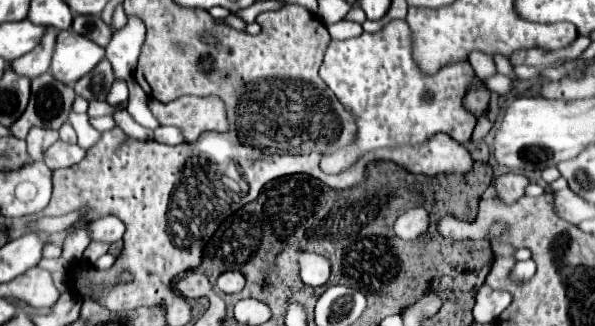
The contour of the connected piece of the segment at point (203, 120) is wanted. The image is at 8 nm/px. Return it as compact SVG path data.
M209 95L209 97L181 97L181 99L171 101L171 103L161 103L161 101L149 97L147 105L149 105L151 113L157 117L157 121L159 121L159 115L167 115L165 119L161 117L161 123L177 127L179 131L189 131L187 139L197 139L201 135L201 131L227 131L223 101L215 95Z

